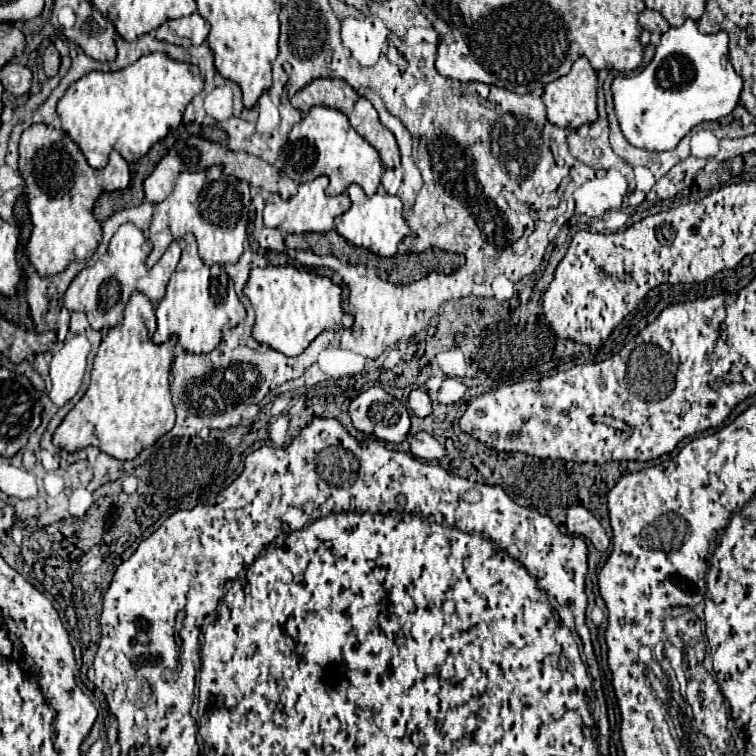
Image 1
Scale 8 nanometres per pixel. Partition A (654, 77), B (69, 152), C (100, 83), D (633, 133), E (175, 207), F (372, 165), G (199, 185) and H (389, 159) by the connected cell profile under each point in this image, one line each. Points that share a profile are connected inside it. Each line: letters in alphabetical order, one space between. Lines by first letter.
A D
B
C
E G
F
H

